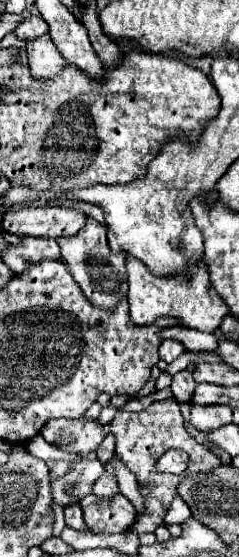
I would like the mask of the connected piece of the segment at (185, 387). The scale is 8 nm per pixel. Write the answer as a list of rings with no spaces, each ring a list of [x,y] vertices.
[[[180,371],[172,377],[172,393],[174,393],[174,399],[178,403],[190,403],[192,399],[192,389],[196,387],[194,379],[192,379],[192,373],[190,371]]]

